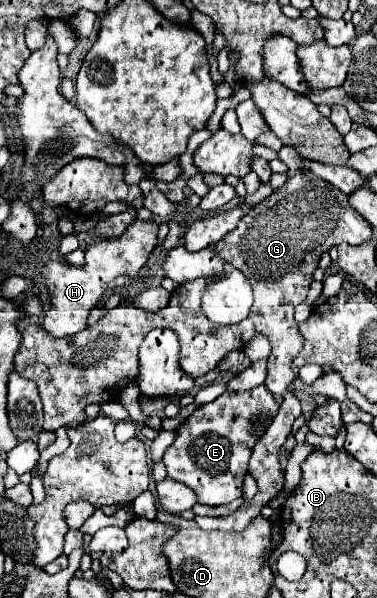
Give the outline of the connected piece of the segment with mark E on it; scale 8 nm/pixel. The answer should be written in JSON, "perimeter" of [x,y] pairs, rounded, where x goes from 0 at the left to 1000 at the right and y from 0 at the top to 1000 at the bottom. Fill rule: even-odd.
{"perimeter":[[[687,644],[645,657],[592,657],[565,674],[523,681],[469,717],[464,741],[432,761],[443,798],[507,814],[538,844],[602,844],[623,838],[639,831],[666,751],[703,724],[703,704],[740,687],[745,671],[708,657],[703,644]],[[671,697],[692,707],[666,707]]]}

